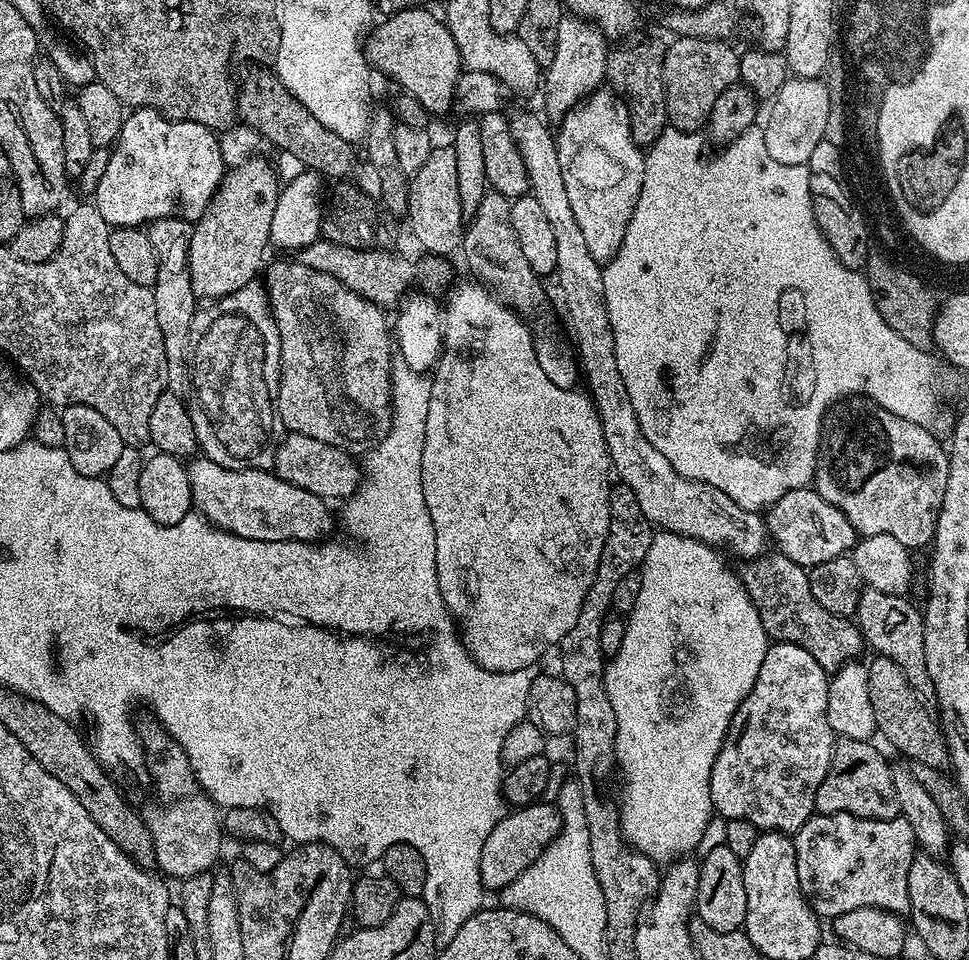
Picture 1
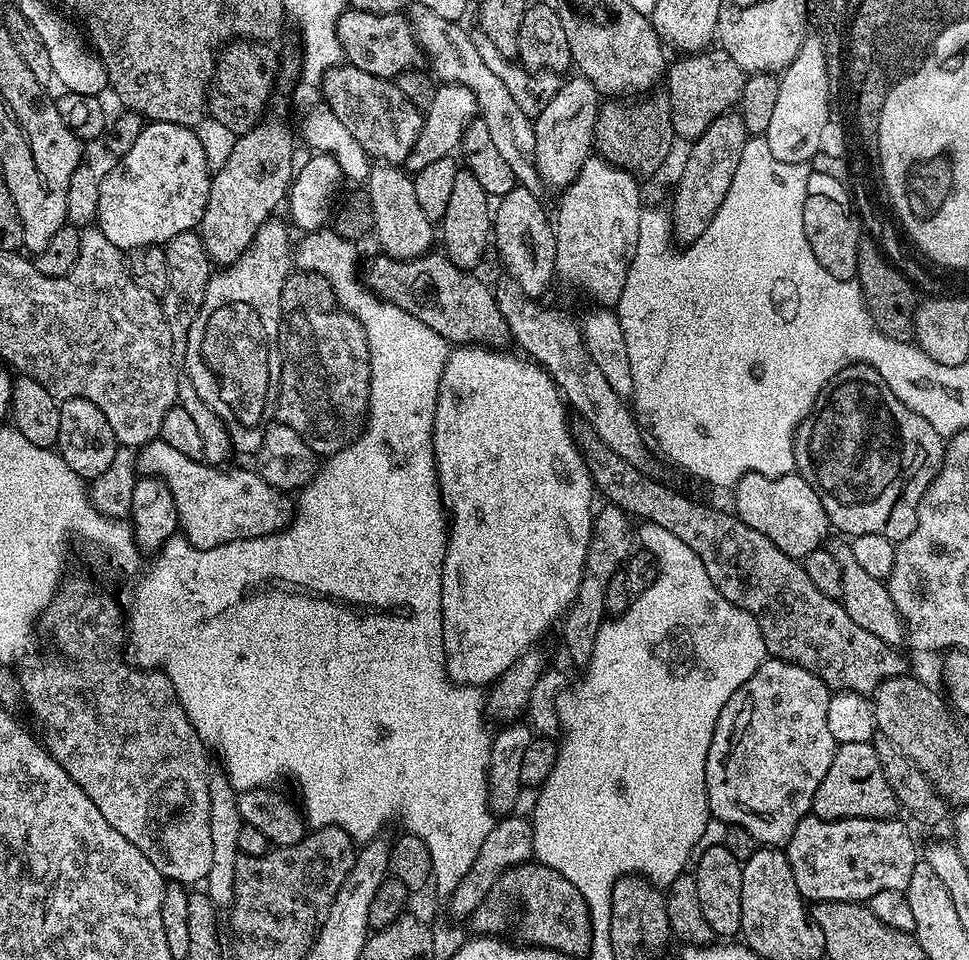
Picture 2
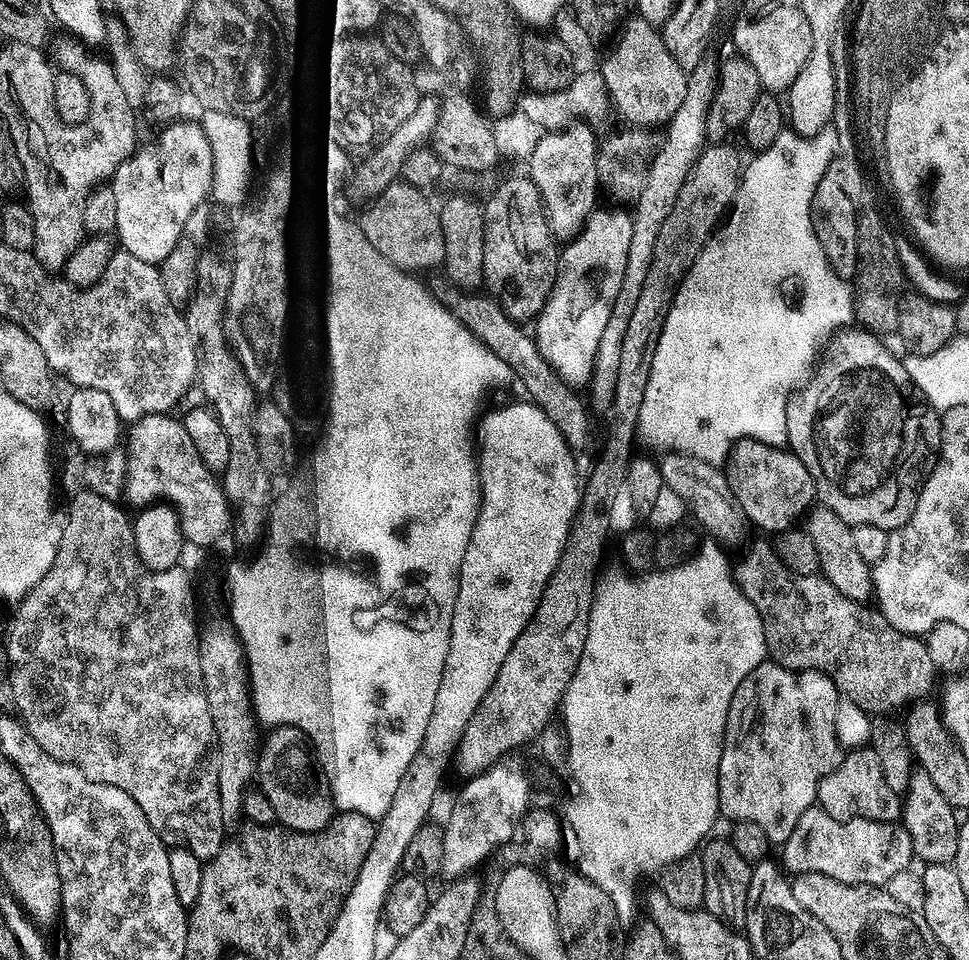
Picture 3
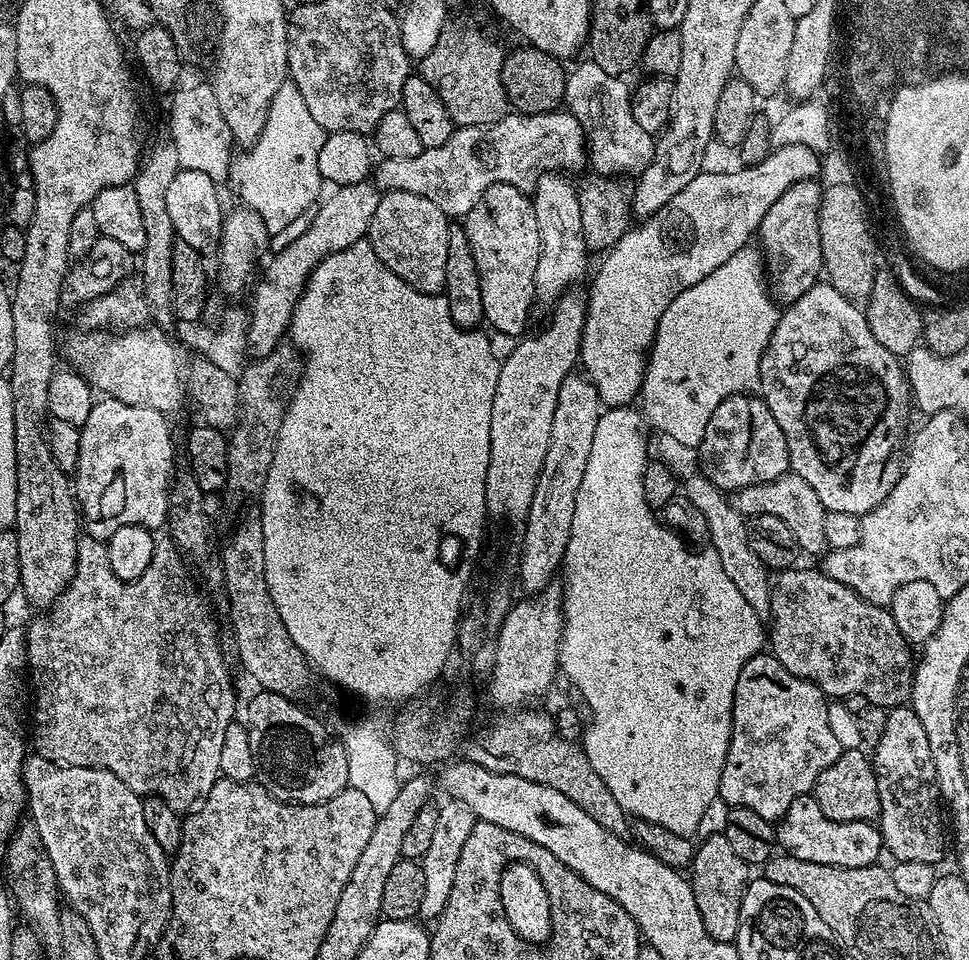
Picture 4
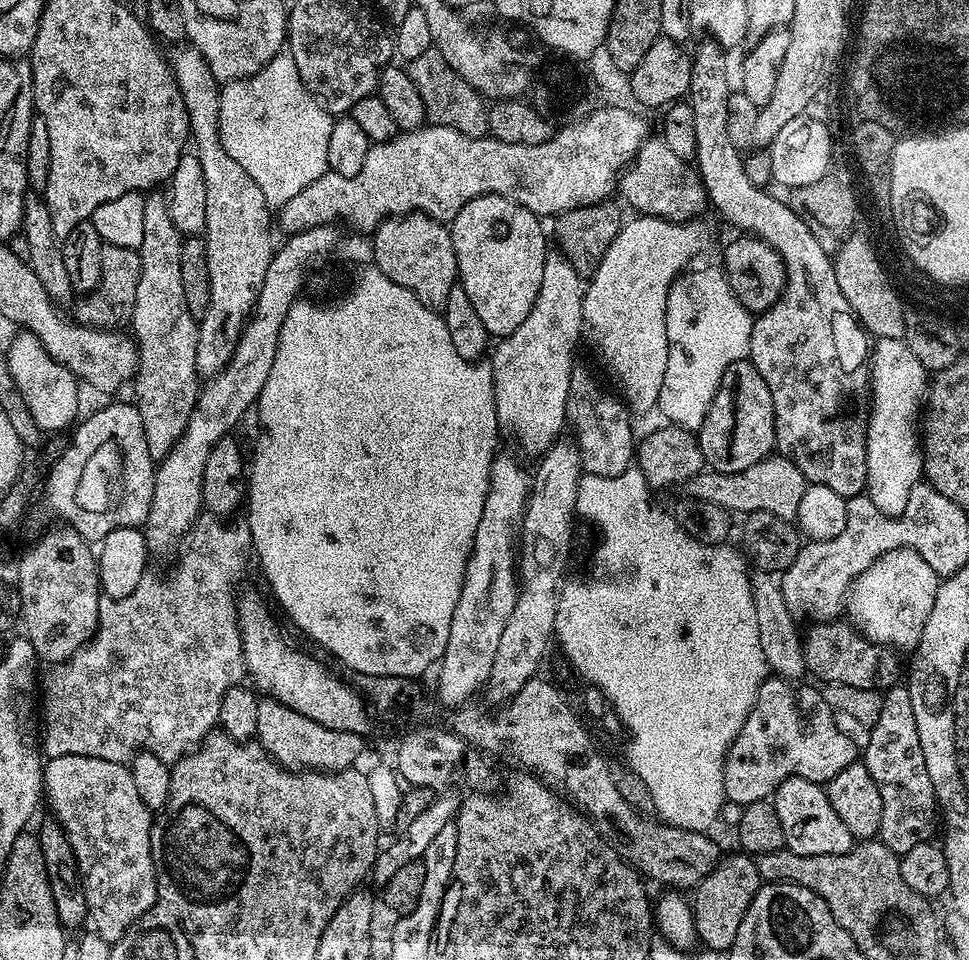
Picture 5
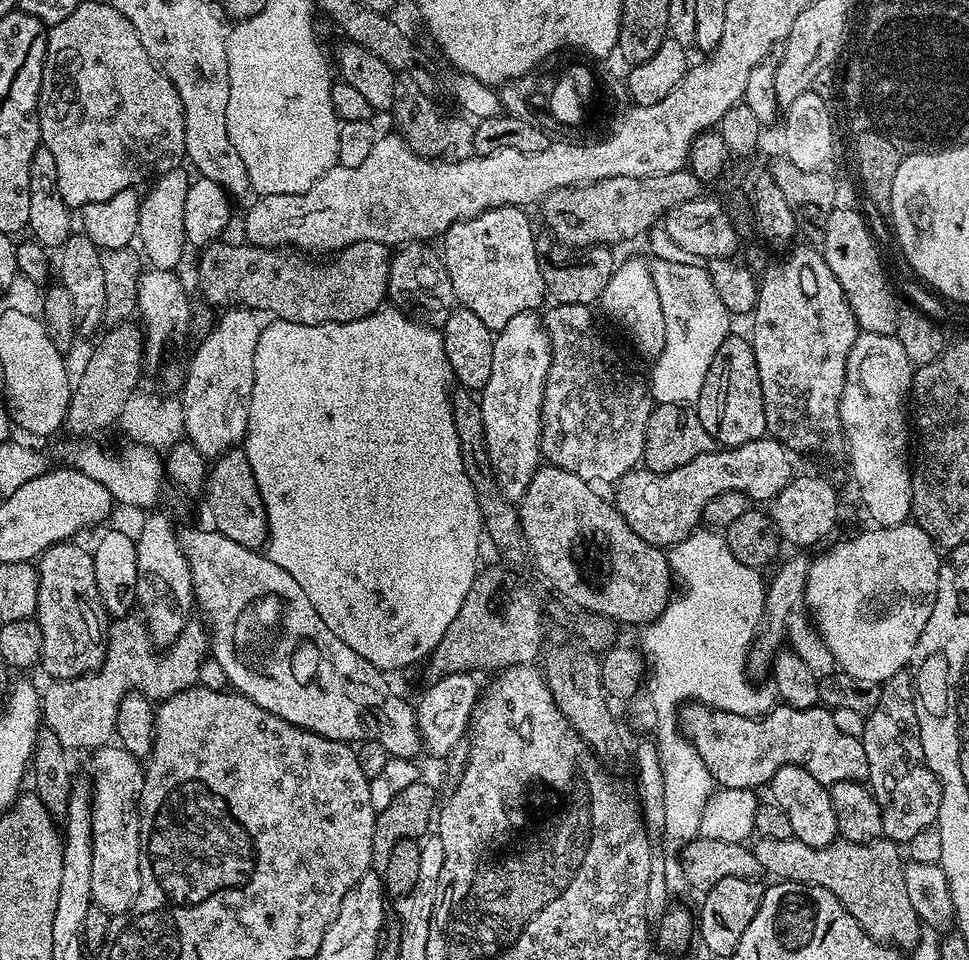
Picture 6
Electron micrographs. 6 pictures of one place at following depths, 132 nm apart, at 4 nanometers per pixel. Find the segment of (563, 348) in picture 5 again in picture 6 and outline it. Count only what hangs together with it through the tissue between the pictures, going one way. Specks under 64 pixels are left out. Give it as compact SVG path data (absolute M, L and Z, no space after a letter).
M535 311L518 314L514 318L510 318L510 322L506 322L502 331L495 333L492 342L494 363L490 365L490 378L486 381L486 386L479 389L478 392L490 466L493 468L498 486L505 496L516 502L523 498L526 486L530 486L536 469L542 464L540 415L542 414L542 398L544 397L548 368L552 365L552 338L544 326L543 319L536 315Z

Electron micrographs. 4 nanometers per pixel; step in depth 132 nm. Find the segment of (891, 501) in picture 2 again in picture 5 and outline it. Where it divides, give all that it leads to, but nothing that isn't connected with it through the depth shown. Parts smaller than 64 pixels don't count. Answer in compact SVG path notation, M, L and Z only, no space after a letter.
M713 40L705 41L692 56L690 92L688 95L688 103L694 110L694 166L700 175L701 184L707 191L709 205L713 209L716 207L720 211L720 216L726 223L740 228L736 230L744 234L754 235L758 239L764 240L774 250L778 250L778 254L782 258L784 269L786 270L784 292L778 298L778 302L774 302L774 306L770 306L770 310L759 313L753 319L752 333L750 334L750 342L748 343L748 356L752 361L752 365L758 370L758 374L762 374L763 380L766 381L766 387L770 390L770 398L774 398L774 422L776 423L775 451L779 455L785 456L790 462L794 462L794 466L798 466L798 470L802 470L802 474L808 484L830 486L830 490L834 490L834 494L842 494L846 498L861 495L868 487L868 479L866 478L866 438L868 437L868 409L870 407L870 337L852 313L850 302L846 302L846 298L842 298L842 290L838 287L838 278L836 277L836 266L833 257L826 250L822 250L822 245L818 243L818 238L814 238L810 226L806 226L806 222L802 222L802 218L794 211L791 203L784 201L783 204L778 197L771 196L771 191L754 186L754 182L751 182L750 178L747 177L744 159L740 155L740 150L734 146L734 142L730 141L730 130L727 129L727 107L732 93L732 86L730 86L728 66L724 56L726 52L717 42Z

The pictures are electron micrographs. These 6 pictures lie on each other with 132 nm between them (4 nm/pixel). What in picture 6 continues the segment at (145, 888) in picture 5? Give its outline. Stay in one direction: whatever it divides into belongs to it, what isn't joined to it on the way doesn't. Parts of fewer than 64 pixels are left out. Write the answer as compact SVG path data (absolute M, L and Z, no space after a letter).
M105 746L95 749L92 756L92 853L94 870L90 874L90 890L93 905L110 914L119 914L128 909L138 898L140 889L140 795L144 781L144 764L121 746Z

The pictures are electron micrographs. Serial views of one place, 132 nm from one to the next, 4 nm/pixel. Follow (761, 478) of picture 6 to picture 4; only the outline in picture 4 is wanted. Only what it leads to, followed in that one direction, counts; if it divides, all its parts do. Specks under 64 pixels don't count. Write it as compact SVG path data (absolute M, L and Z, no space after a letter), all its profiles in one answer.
M789 470L770 482L758 482L754 486L739 488L731 493L730 499L734 510L742 517L770 514L774 518L782 518L782 522L786 522L786 526L795 536L797 545L803 551L805 548L810 555L819 557L828 548L826 518L824 517L826 510L818 494L814 494L810 482L806 482L806 478L797 476L795 472Z

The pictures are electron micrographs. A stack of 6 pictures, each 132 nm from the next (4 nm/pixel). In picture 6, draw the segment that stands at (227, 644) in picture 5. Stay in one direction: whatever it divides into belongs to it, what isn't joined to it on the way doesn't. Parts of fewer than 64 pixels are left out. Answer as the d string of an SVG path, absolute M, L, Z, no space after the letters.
M136 614L113 619L106 635L108 649L100 668L78 678L49 683L49 688L43 689L43 723L67 750L105 747L116 731L119 703L132 689L152 702L159 702L193 687L200 679L202 662L210 652L210 633L203 623L189 622L179 638L163 650L152 643L147 624Z

